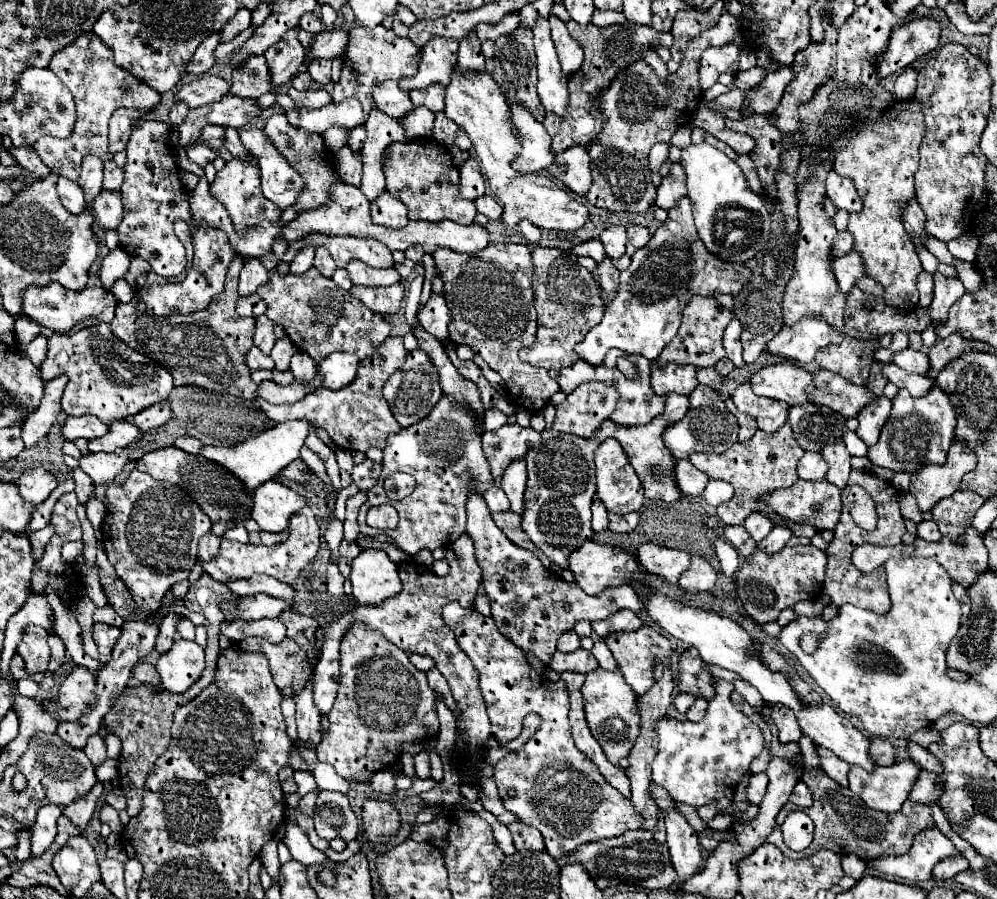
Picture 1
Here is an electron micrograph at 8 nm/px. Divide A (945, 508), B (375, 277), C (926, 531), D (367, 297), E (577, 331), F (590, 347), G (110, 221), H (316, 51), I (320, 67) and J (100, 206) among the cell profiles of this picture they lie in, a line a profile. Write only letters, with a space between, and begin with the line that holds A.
A
B
C
D
E
F
G J
H
I

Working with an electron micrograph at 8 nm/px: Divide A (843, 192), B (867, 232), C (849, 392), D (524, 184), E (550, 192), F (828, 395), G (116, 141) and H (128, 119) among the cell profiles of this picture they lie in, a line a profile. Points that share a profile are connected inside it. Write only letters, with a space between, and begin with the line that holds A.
A
B
C F
D E
G H

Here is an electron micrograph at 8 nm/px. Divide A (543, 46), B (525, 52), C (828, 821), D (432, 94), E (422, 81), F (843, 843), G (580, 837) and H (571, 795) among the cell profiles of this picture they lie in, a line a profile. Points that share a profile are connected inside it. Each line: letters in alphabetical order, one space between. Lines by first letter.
A
B
C F
D
E
G H

